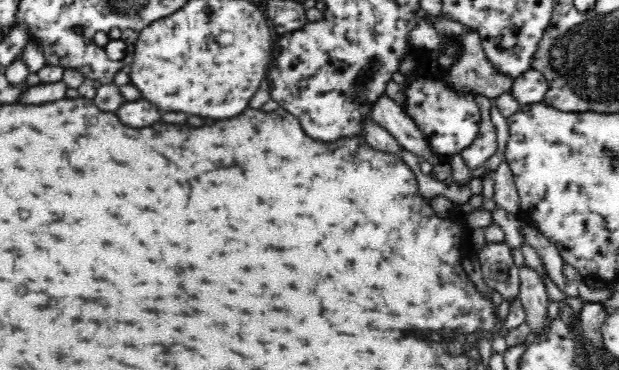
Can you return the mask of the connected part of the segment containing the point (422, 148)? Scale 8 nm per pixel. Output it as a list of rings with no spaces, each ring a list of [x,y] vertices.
[[[385,93],[378,97],[377,102],[374,102],[369,115],[372,121],[387,129],[406,151],[425,157],[427,161],[433,163],[440,160],[445,161],[444,158],[436,159],[425,135],[418,129],[414,120],[407,116],[400,104]]]

